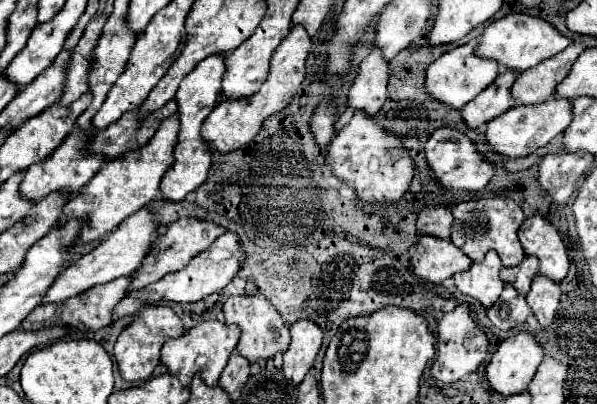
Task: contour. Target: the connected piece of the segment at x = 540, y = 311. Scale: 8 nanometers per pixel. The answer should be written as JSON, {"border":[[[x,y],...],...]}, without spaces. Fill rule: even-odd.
{"border":[[[535,276],[531,292],[527,296],[527,304],[531,306],[541,330],[545,330],[553,322],[559,298],[561,298],[559,284],[551,284],[549,280],[543,280],[543,276]]]}

